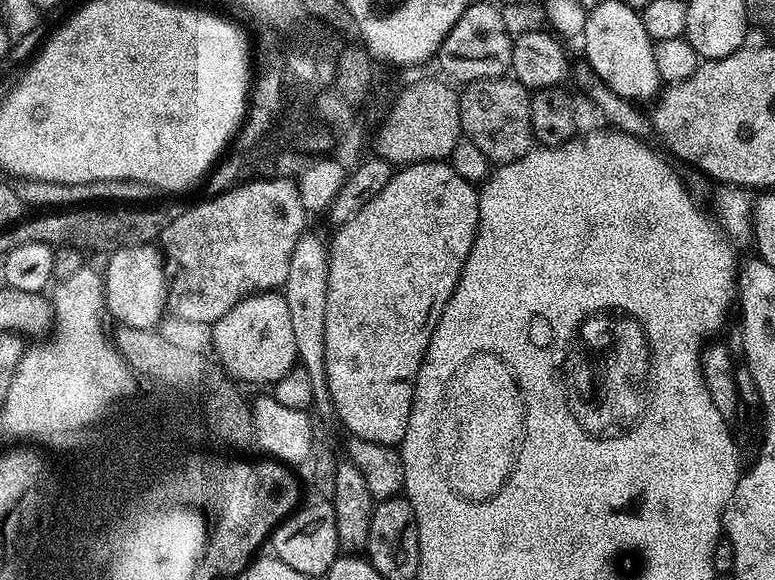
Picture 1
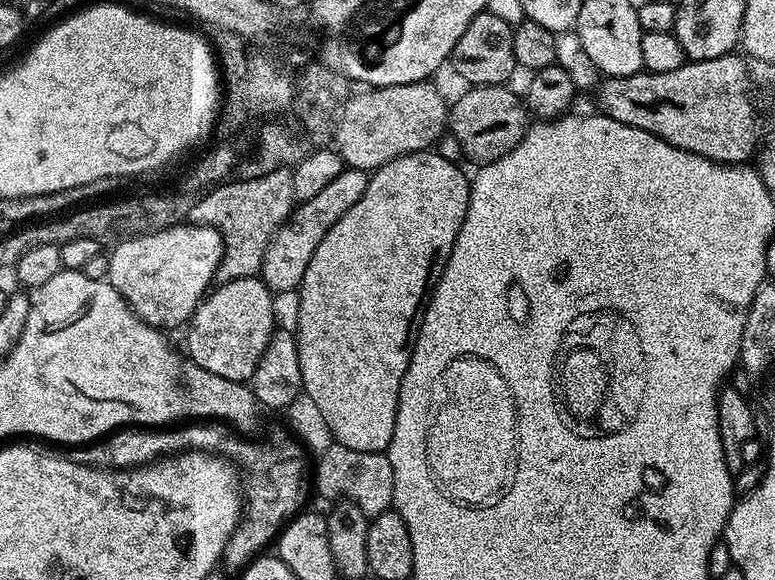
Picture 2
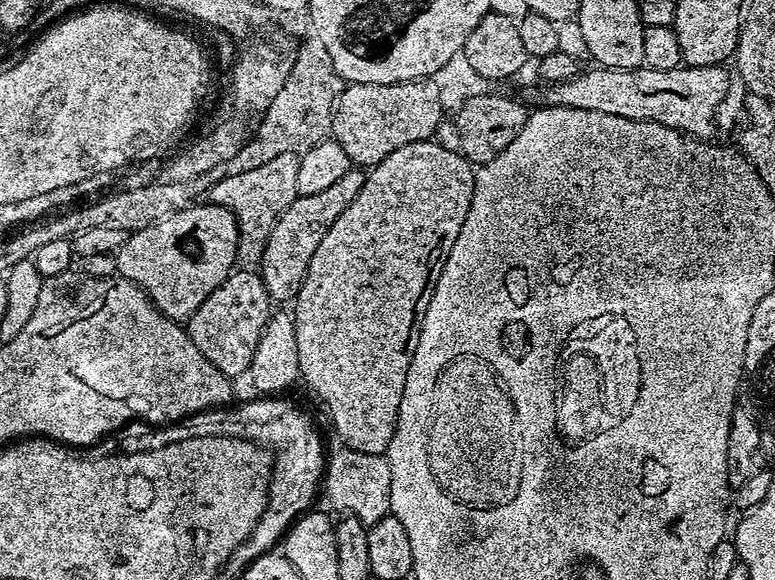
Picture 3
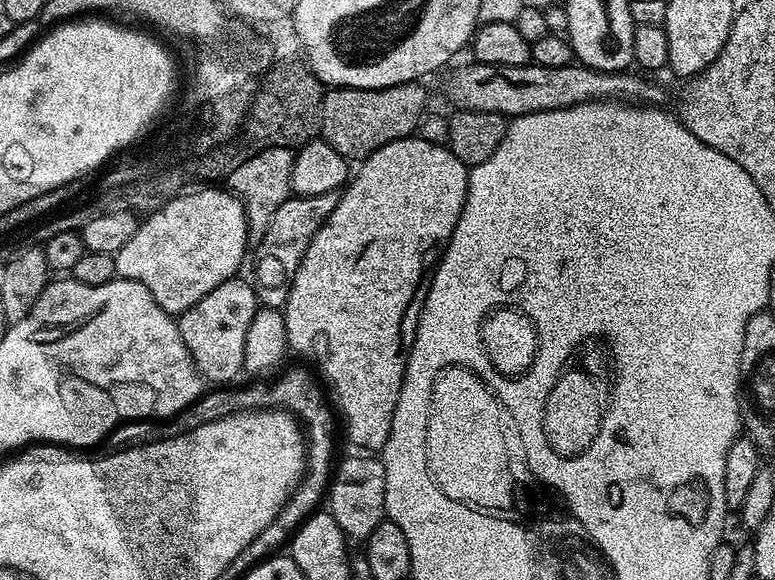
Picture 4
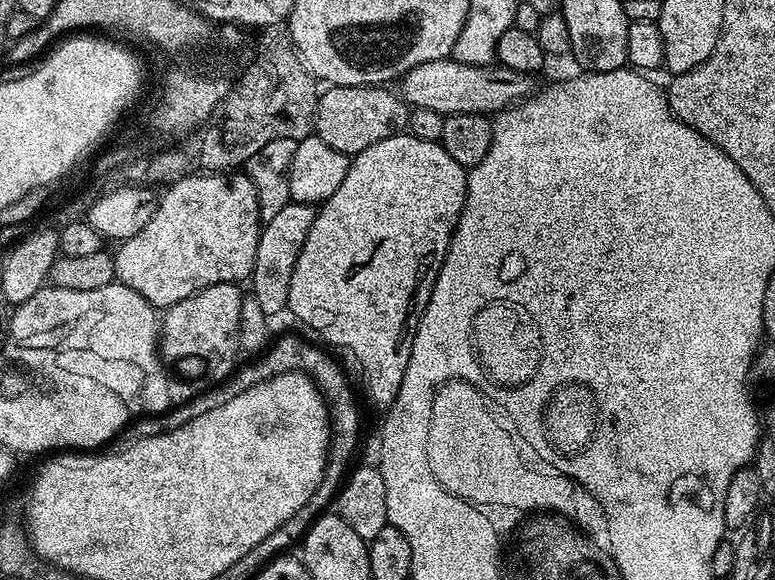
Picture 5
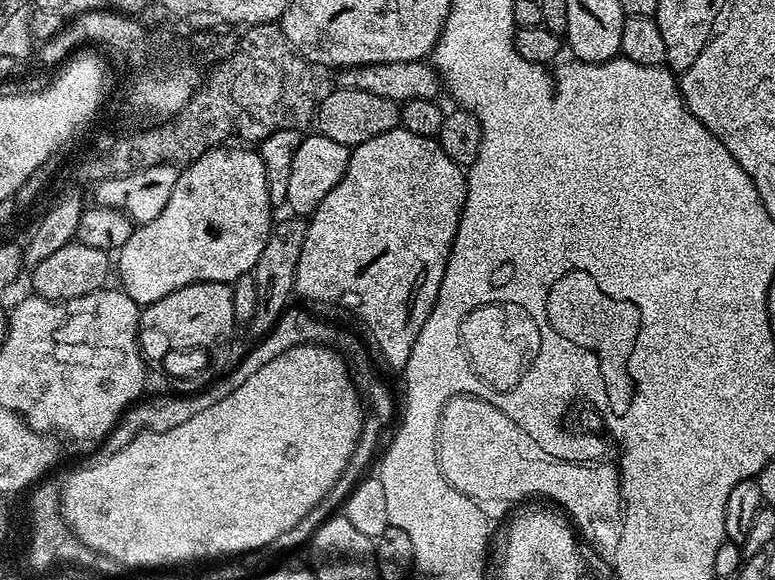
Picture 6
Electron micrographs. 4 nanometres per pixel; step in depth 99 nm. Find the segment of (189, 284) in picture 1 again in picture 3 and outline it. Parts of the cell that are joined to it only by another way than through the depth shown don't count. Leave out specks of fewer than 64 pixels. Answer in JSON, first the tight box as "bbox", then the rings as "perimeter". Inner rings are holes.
{"bbox":[206,153,299,265],"perimeter":[[[294,153],[279,154],[264,162],[262,166],[255,166],[252,170],[221,175],[219,177],[221,180],[213,188],[207,189],[206,196],[211,203],[228,208],[234,214],[240,231],[236,258],[241,265],[259,265],[262,254],[266,250],[266,242],[270,238],[270,230],[274,230],[286,206],[290,206],[290,202],[296,200],[299,161],[299,155]]]}

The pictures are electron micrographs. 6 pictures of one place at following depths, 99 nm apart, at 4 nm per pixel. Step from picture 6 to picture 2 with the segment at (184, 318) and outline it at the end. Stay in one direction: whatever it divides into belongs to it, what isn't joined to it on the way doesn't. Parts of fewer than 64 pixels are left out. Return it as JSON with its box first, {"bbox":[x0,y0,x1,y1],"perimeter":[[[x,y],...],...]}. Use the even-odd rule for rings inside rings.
{"bbox":[186,275,278,382],"perimeter":[[[259,275],[225,280],[219,286],[200,301],[187,325],[186,350],[200,368],[222,378],[248,382],[278,328],[274,293]]]}

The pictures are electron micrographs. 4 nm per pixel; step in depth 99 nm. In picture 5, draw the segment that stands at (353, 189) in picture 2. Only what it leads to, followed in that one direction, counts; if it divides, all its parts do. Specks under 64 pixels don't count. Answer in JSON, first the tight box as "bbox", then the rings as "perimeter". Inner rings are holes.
{"bbox":[250,202,316,318],"perimeter":[[[290,202],[274,214],[260,230],[258,238],[258,254],[254,262],[254,270],[250,277],[251,295],[260,299],[262,310],[270,318],[275,312],[284,312],[288,306],[290,278],[294,274],[294,266],[298,262],[298,254],[306,242],[306,234],[316,217],[316,208],[310,204]]]}

